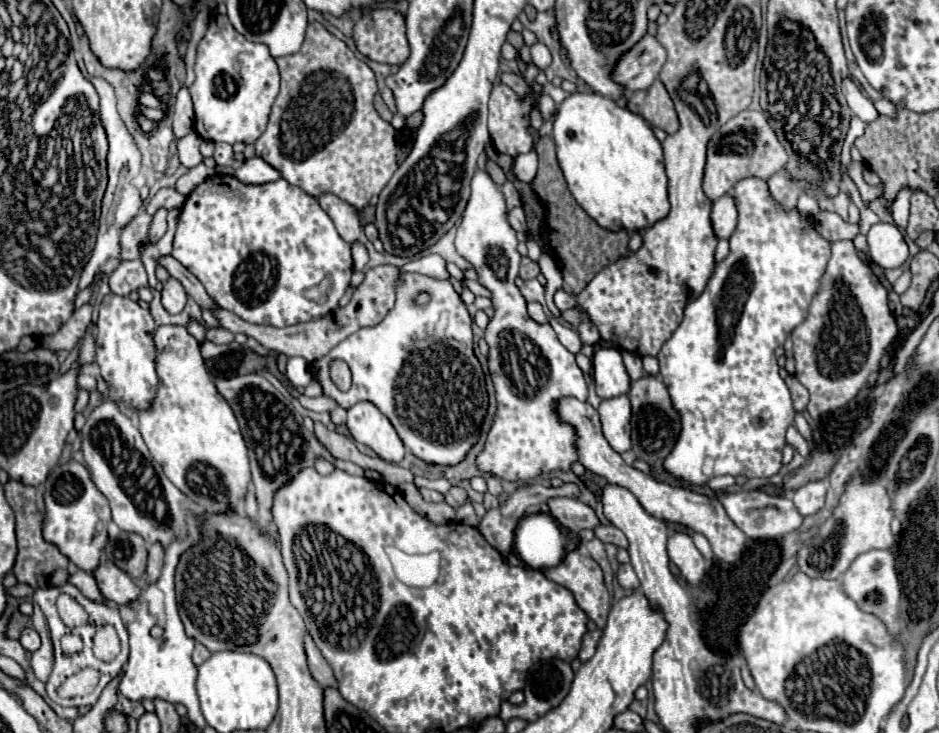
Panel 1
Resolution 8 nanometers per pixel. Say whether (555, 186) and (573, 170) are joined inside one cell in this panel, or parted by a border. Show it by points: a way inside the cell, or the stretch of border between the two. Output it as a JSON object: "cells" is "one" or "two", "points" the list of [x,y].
{"cells":"two","points":[[551,137],[553,137],[556,156],[564,173],[568,188],[576,202],[584,209],[584,212],[606,230],[611,230],[612,232],[626,230]]}

